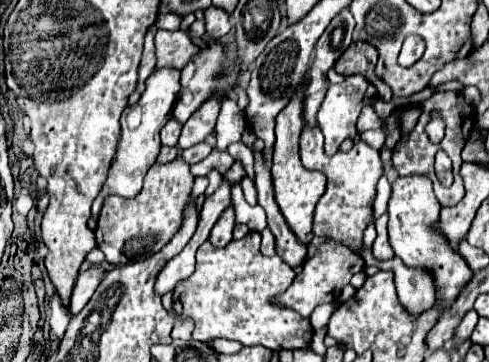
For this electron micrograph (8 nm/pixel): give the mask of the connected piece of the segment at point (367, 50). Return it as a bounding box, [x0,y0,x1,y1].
[335,43,393,103]

